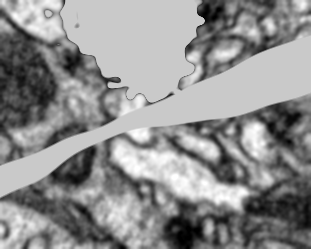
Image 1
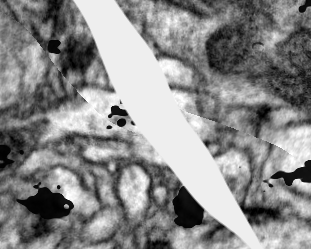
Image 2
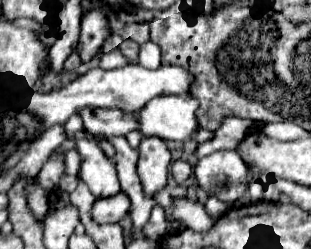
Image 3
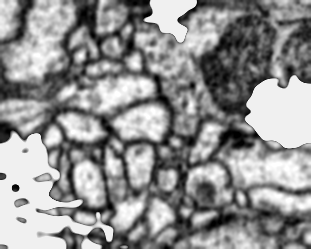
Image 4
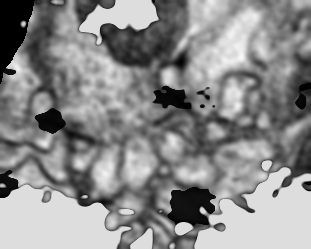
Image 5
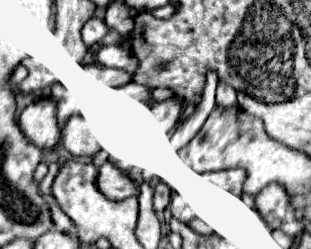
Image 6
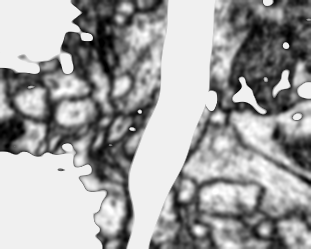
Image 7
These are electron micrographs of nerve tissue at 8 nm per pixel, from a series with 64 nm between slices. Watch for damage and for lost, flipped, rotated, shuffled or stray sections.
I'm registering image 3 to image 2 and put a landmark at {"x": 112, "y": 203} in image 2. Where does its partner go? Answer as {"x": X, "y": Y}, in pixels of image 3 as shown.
{"x": 130, "y": 181}

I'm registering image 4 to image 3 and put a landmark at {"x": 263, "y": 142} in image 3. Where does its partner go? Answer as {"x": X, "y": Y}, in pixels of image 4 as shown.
{"x": 250, "y": 149}

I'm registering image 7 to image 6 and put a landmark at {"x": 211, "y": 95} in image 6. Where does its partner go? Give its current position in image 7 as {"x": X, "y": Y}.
{"x": 205, "y": 124}

